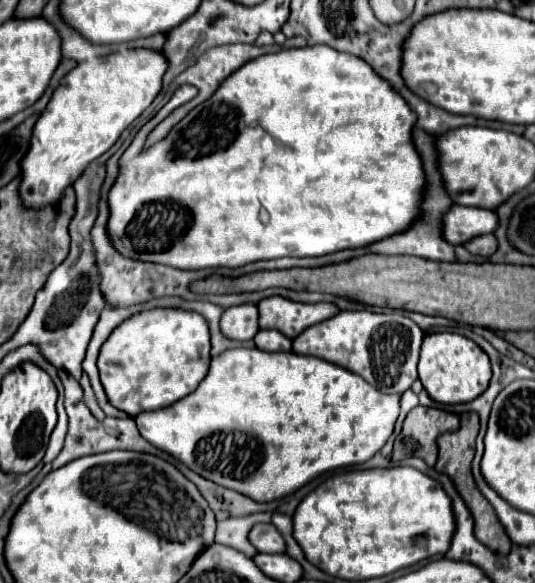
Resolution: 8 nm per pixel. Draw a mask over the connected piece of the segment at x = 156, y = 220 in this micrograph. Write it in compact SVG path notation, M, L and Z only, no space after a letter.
M305 46L305 48L289 48L275 54L263 54L247 66L241 66L221 82L219 90L195 106L179 124L171 128L171 132L153 144L151 148L133 150L131 146L119 158L119 174L109 190L107 206L107 234L115 250L119 250L127 258L135 258L139 262L155 262L167 264L179 270L201 270L201 268L241 268L245 264L257 260L273 260L283 256L303 258L303 256L323 256L331 252L339 252L345 248L361 248L385 236L393 236L411 226L411 222L419 216L421 196L423 196L423 170L421 158L411 144L411 128L415 126L415 112L407 108L405 100L379 78L367 62L337 52L329 46Z

